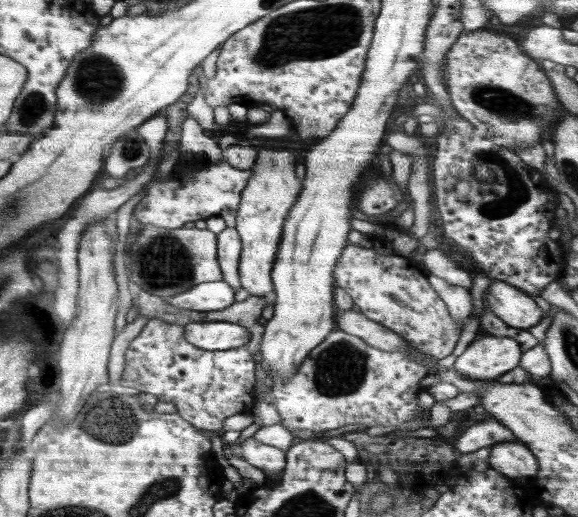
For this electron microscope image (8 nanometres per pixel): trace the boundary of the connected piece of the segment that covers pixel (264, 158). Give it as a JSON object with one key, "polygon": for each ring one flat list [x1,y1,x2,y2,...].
{"polygon":[[258,149,254,167,250,169,252,174,241,192,235,227,242,241,238,270,240,284,251,296,273,294,271,270,282,238,282,227,302,190,302,181,295,176,295,168,295,155,291,151]]}

